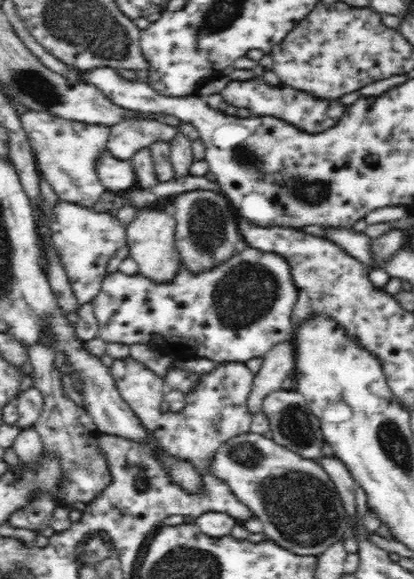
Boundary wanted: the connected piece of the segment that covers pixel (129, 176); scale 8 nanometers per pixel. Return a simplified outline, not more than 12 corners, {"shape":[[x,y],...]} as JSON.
{"shape":[[107,150],[95,170],[109,191],[120,193],[137,183],[133,163]]}

